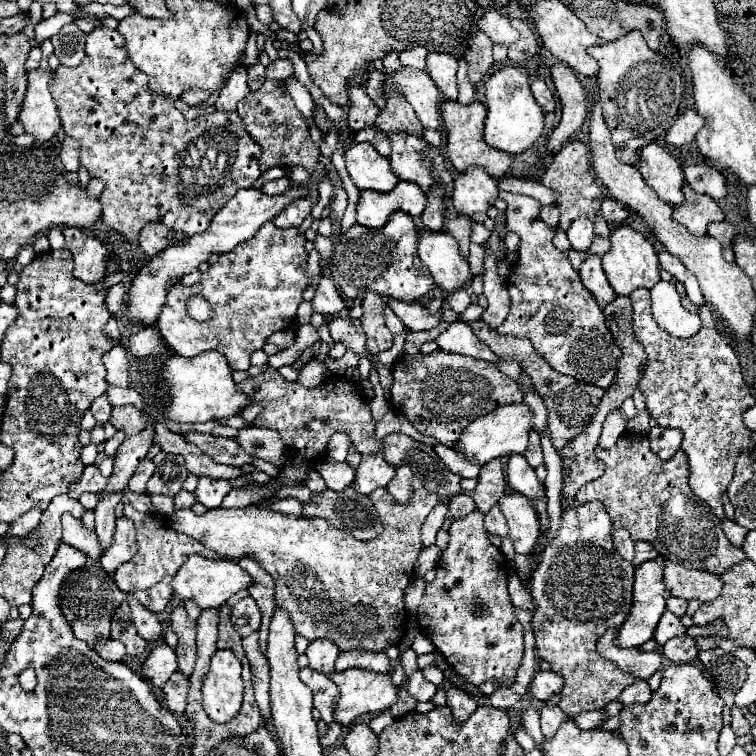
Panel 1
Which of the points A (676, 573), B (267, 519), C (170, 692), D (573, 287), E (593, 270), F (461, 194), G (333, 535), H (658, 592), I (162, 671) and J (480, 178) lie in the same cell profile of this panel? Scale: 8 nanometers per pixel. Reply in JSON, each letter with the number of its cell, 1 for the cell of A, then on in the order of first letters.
{"A":1,"B":2,"C":3,"D":4,"E":5,"F":6,"G":2,"H":7,"I":8,"J":6}

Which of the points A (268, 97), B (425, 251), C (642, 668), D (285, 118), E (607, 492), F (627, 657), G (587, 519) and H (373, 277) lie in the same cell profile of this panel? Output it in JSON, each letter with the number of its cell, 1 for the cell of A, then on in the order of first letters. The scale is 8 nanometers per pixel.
{"A":1,"B":2,"C":3,"D":1,"E":4,"F":3,"G":5,"H":6}

